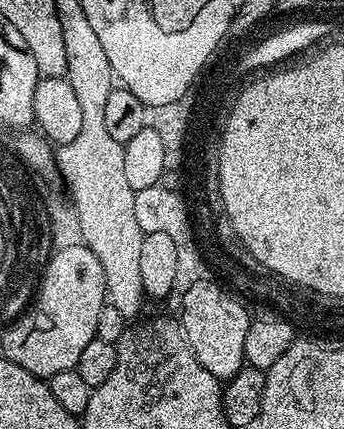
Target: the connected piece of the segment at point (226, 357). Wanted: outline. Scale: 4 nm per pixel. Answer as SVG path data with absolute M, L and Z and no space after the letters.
M191 281L182 294L182 318L180 325L186 343L192 348L196 360L220 380L231 378L246 362L246 353L242 351L242 338L246 331L246 317L238 306L226 298L221 290L214 286L199 285Z

